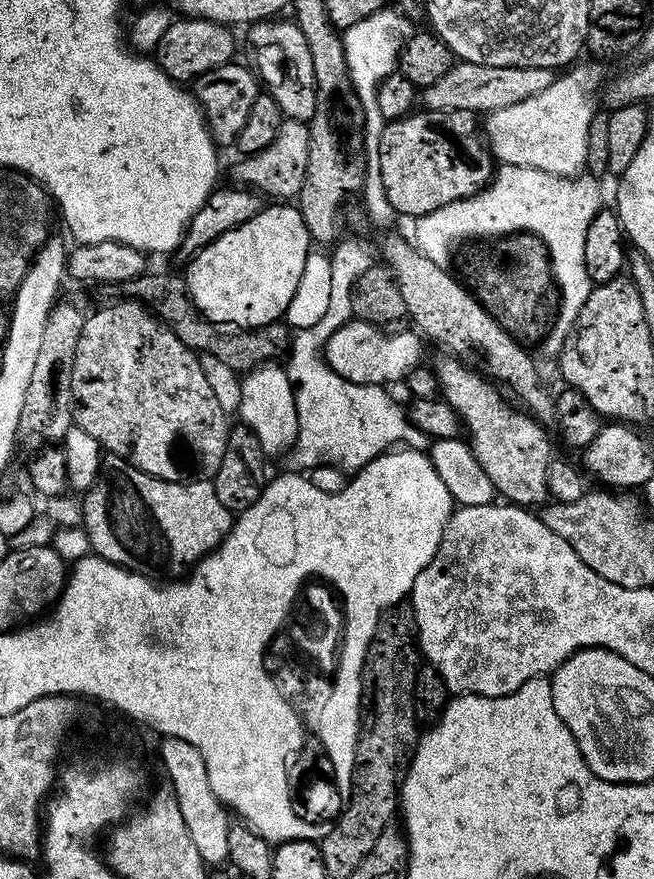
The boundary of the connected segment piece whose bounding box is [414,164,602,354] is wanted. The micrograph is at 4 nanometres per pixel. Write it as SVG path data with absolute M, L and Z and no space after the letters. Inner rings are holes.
M500 164L495 169L488 187L465 200L450 202L415 221L414 245L431 262L451 265L452 247L475 236L503 238L517 232L529 232L548 248L552 259L552 278L558 289L558 311L542 347L552 354L559 353L572 331L578 314L594 287L586 272L585 245L587 227L602 208L600 188L588 177L555 176L542 170Z

